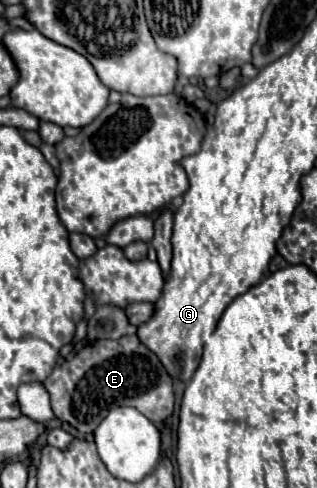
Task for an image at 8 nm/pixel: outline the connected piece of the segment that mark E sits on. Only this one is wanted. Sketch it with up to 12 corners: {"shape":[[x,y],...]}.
{"shape":[[137,339],[95,341],[43,383],[55,417],[93,433],[109,409],[159,423],[171,377]]}

